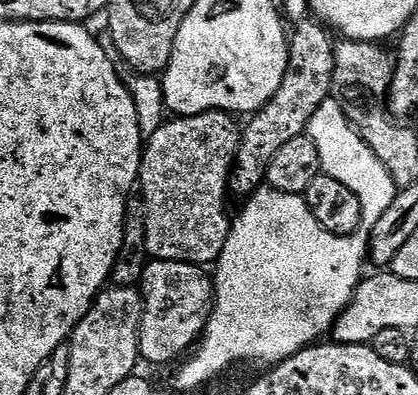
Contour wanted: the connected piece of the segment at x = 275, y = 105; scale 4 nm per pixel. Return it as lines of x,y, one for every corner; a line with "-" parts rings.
312,16
297,23
294,29
296,31
291,31
288,40
288,63
286,72
282,76
282,84
278,84
278,92
274,92
274,96
267,104
245,121
248,123
243,123
238,152
228,177
228,192
233,199
247,200
265,185
270,172
270,164
274,161
278,148
283,148
290,140
305,137
314,112
318,112
318,108
322,108
326,99
333,97
332,85
334,84
334,64
336,63
334,60
336,42
333,31

